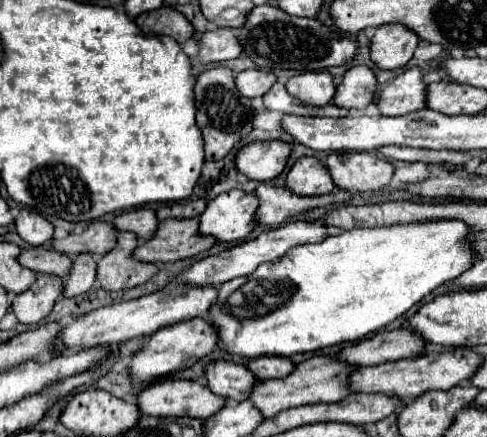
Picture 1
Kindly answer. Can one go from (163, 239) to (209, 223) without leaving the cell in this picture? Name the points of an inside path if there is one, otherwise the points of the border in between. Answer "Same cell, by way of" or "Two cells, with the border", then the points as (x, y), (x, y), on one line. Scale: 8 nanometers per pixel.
Two cells, with the border (198, 220), (198, 230), (200, 231), (200, 234), (203, 234), (204, 236), (214, 237), (217, 241)

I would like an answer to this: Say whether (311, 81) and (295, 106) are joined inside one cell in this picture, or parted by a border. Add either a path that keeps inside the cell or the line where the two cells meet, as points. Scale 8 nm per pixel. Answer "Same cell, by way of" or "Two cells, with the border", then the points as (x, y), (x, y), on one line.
Two cells, with the border (286, 85), (287, 91), (304, 104), (308, 103), (310, 106), (322, 107), (326, 106), (326, 103), (332, 102)

